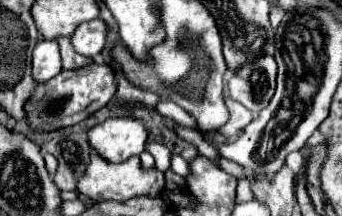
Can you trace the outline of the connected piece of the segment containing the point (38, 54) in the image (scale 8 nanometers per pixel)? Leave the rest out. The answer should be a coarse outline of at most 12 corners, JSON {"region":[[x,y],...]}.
{"region":[[57,41],[33,49],[33,79],[47,83],[61,71]]}

